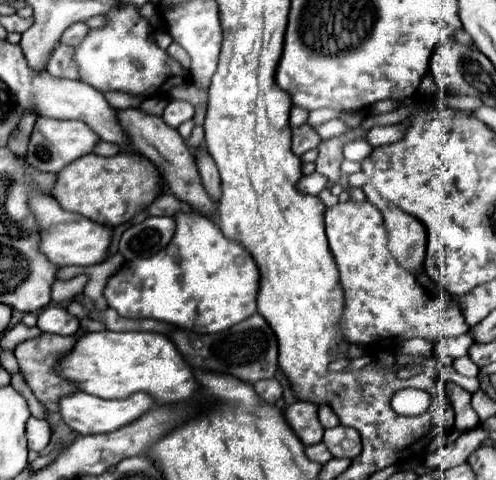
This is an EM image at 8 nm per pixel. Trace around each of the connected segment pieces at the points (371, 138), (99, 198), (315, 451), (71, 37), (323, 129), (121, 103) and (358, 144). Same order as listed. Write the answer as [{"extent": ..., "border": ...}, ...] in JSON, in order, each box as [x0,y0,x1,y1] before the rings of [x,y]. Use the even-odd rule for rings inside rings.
[{"extent":[367,124,405,147],"border":[[[391,124],[388,126],[375,126],[367,132],[367,141],[373,147],[397,142],[405,134],[405,124]]]},{"extent":[51,154,161,228],"border":[[[85,154],[67,164],[55,180],[51,196],[67,212],[81,214],[93,222],[117,228],[125,224],[137,210],[143,210],[161,192],[161,174],[139,154],[115,154],[111,158]]]},{"extent":[305,442,333,464],"border":[[[323,442],[313,444],[313,446],[307,446],[307,448],[305,448],[305,456],[307,456],[309,460],[313,460],[313,462],[319,462],[319,464],[325,464],[325,462],[329,462],[329,460],[333,458],[331,452],[325,448]]]},{"extent":[61,22,89,46],"border":[[[77,22],[77,24],[71,24],[63,36],[61,36],[61,44],[69,44],[69,46],[75,46],[79,44],[79,40],[89,32],[89,28],[83,24],[83,22]]]},{"extent":[315,120,351,140],"border":[[[329,120],[329,122],[325,122],[325,124],[321,124],[321,126],[317,126],[315,128],[317,130],[317,134],[323,138],[323,140],[327,140],[327,138],[335,138],[335,136],[341,136],[341,134],[345,134],[347,130],[351,130],[343,120]]]},{"extent":[105,92,141,110],"border":[[[109,92],[109,94],[105,94],[105,98],[107,98],[107,102],[111,102],[113,108],[117,108],[117,110],[123,110],[123,108],[141,104],[141,100],[131,100],[131,96],[123,96],[123,94],[119,94],[119,92]]]},{"extent":[343,140,371,162],"border":[[[355,140],[355,142],[349,142],[347,146],[343,146],[343,154],[347,160],[353,160],[353,162],[361,162],[363,158],[367,158],[371,154],[371,146],[365,142],[365,140]]]}]

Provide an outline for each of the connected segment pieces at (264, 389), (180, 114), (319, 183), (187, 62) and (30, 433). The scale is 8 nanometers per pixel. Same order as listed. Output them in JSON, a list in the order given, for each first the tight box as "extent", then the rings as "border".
[{"extent":[253,378,283,404],"border":[[[275,378],[259,380],[259,382],[253,384],[253,388],[255,388],[255,392],[259,394],[259,398],[261,398],[263,402],[267,402],[267,404],[275,404],[275,402],[281,398],[281,392],[283,392],[281,384],[279,384]]]},{"extent":[163,100,193,128],"border":[[[169,100],[165,112],[163,112],[163,122],[171,128],[179,128],[183,122],[193,118],[193,106],[185,100]]]},{"extent":[297,172,327,196],"border":[[[313,172],[313,174],[307,174],[307,176],[301,176],[299,182],[297,182],[297,190],[301,194],[311,194],[311,196],[319,196],[321,190],[327,188],[327,178],[321,176],[319,172]]]},{"extent":[167,42,191,70],"border":[[[173,42],[173,44],[167,48],[167,52],[169,52],[169,54],[171,54],[171,56],[173,56],[173,58],[175,58],[175,60],[185,68],[185,70],[191,66],[191,58],[189,58],[189,54],[185,52],[183,46],[179,46],[179,44]]]},{"extent":[27,418,51,452],"border":[[[29,418],[27,420],[27,446],[29,450],[41,452],[51,438],[51,428],[45,420],[37,420],[37,418]]]}]

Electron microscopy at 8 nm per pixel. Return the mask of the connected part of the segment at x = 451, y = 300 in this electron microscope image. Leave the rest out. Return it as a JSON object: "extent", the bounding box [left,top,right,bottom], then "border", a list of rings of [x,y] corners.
{"extent":[325,200,469,346],"border":[[[347,200],[327,208],[325,228],[345,294],[339,330],[347,342],[375,346],[391,338],[409,340],[419,336],[433,344],[441,344],[447,338],[467,332],[469,326],[459,312],[455,297],[429,296],[415,276],[401,268],[389,254],[383,216],[369,200]]]}

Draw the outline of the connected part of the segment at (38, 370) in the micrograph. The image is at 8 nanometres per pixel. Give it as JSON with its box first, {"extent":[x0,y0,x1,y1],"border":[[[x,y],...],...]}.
{"extent":[15,328,87,412],"border":[[[79,328],[79,332],[73,334],[73,336],[41,334],[39,338],[27,340],[27,342],[23,342],[23,344],[19,344],[19,346],[15,348],[15,358],[17,358],[17,362],[19,362],[19,368],[21,368],[21,372],[23,372],[25,380],[27,380],[27,384],[29,384],[29,388],[33,390],[35,398],[37,398],[49,412],[59,412],[59,400],[61,400],[63,396],[71,394],[71,392],[73,392],[73,394],[79,392],[79,388],[77,388],[75,382],[71,384],[69,378],[65,378],[65,376],[61,376],[61,374],[57,372],[57,366],[59,366],[59,360],[63,360],[63,356],[67,356],[67,354],[75,348],[77,340],[79,340],[81,336],[85,336],[85,334],[87,334],[85,328]]]}

